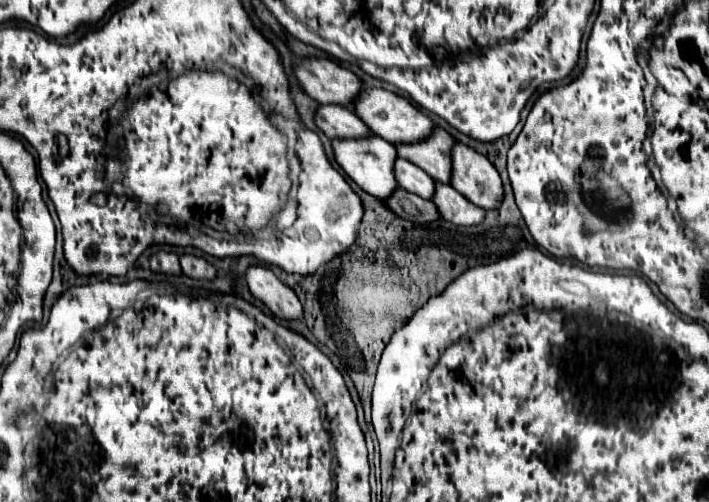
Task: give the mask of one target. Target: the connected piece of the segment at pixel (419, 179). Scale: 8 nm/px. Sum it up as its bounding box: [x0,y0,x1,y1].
[394,159,434,199]

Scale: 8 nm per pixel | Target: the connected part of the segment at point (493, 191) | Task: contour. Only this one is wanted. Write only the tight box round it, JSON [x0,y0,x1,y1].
[452,143,504,211]

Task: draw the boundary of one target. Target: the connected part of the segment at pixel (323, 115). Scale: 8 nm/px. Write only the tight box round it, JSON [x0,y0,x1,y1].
[316,105,372,139]

